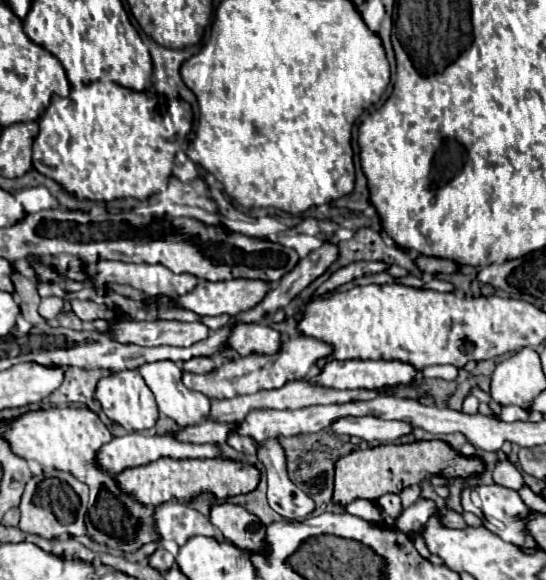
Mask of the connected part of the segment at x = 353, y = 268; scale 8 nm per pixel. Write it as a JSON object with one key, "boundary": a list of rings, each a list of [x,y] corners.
{"boundary":[[[356,261],[356,263],[350,263],[346,267],[340,267],[338,271],[334,271],[328,281],[322,283],[322,289],[320,293],[326,293],[326,291],[334,291],[336,287],[340,285],[346,285],[354,279],[362,279],[362,277],[368,277],[368,275],[374,275],[374,273],[382,273],[382,271],[388,271],[388,263],[384,261]]]}

